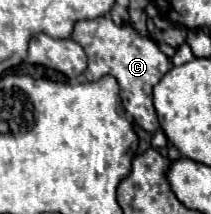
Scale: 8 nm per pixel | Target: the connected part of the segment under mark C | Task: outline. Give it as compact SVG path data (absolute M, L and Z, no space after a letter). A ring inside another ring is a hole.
M95 18L95 20L81 20L75 24L73 36L71 36L87 54L89 66L85 70L87 80L99 80L101 76L109 74L115 76L121 88L121 102L127 114L133 116L133 120L147 132L155 132L159 128L157 114L153 108L153 86L163 78L163 74L173 66L171 60L159 50L157 42L151 38L141 36L133 26L117 26L111 18Z

